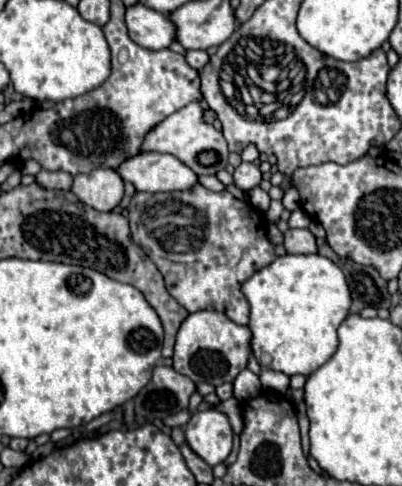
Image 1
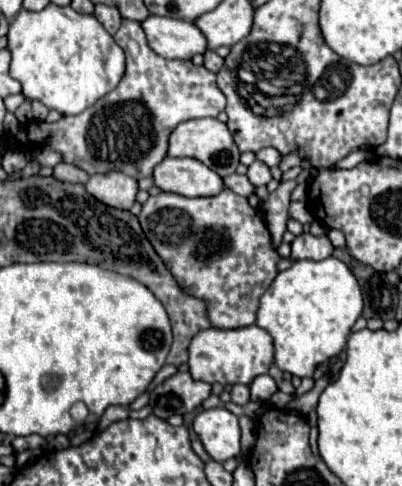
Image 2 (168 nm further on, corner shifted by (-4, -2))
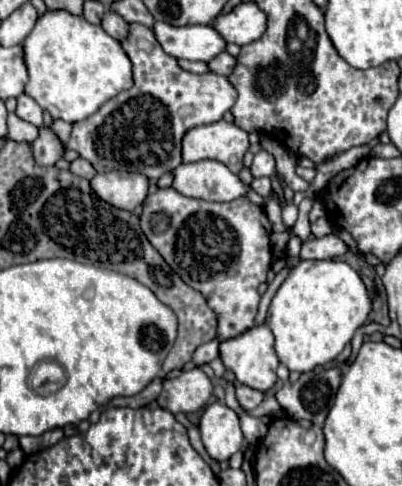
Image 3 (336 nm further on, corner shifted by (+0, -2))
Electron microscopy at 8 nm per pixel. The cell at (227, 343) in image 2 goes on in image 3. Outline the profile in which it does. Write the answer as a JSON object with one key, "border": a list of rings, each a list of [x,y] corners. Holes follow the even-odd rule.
{"border":[[[264,324],[254,326],[236,338],[228,338],[220,342],[220,358],[224,362],[224,368],[230,370],[240,384],[268,392],[276,382],[276,368],[278,368],[278,358],[274,354],[272,342],[274,342],[272,332]]]}

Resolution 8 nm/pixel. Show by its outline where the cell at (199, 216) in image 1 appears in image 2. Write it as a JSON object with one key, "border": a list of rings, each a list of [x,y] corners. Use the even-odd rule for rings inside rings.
{"border":[[[232,190],[202,198],[160,192],[142,204],[138,220],[180,288],[206,302],[214,328],[244,328],[256,322],[260,294],[276,278],[280,256],[270,244],[270,232],[262,214],[244,196]]]}

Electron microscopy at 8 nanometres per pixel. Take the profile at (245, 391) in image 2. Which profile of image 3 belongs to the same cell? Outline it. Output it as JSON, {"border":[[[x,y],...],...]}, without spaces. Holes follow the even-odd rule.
{"border":[[[238,384],[238,386],[236,386],[236,398],[238,398],[238,402],[240,402],[240,406],[242,406],[244,410],[254,410],[254,408],[264,400],[264,392],[252,390],[250,386]]]}

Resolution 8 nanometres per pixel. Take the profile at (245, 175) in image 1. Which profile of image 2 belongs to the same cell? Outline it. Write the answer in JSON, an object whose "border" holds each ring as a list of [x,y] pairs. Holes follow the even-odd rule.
{"border":[[[254,160],[250,166],[248,166],[248,180],[254,184],[254,186],[264,186],[272,180],[272,174],[270,174],[270,168],[260,162],[260,160]]]}

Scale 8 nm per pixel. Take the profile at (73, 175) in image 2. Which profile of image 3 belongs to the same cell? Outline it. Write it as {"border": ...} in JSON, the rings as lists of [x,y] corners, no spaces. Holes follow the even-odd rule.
{"border":[[[82,158],[70,162],[70,172],[76,174],[76,176],[80,176],[80,178],[86,178],[86,180],[92,180],[94,174],[96,174],[96,170],[92,168],[92,164],[90,162],[84,162]]]}

